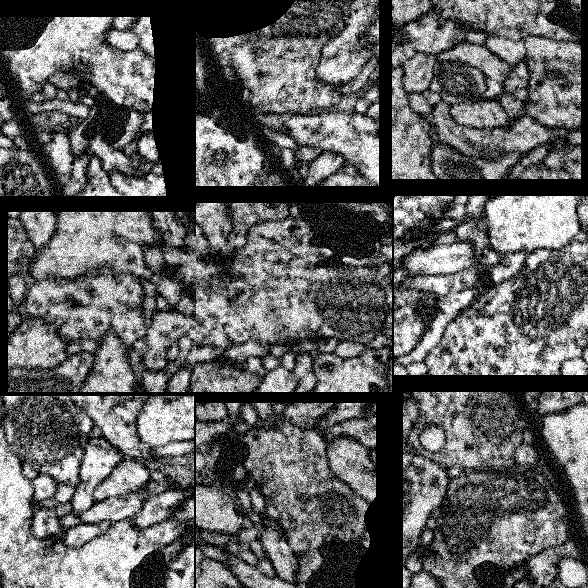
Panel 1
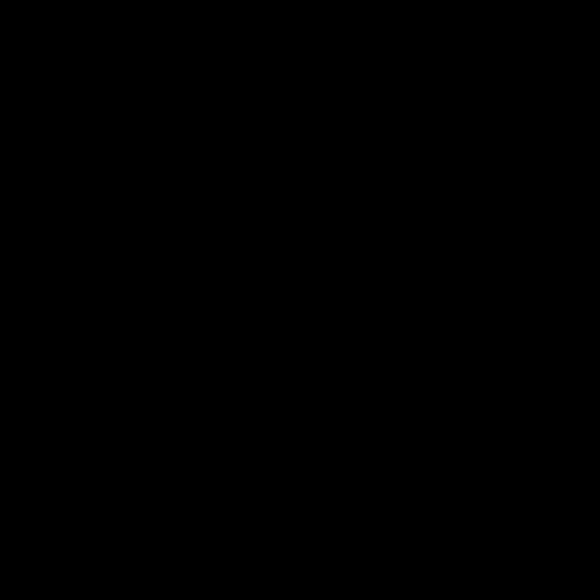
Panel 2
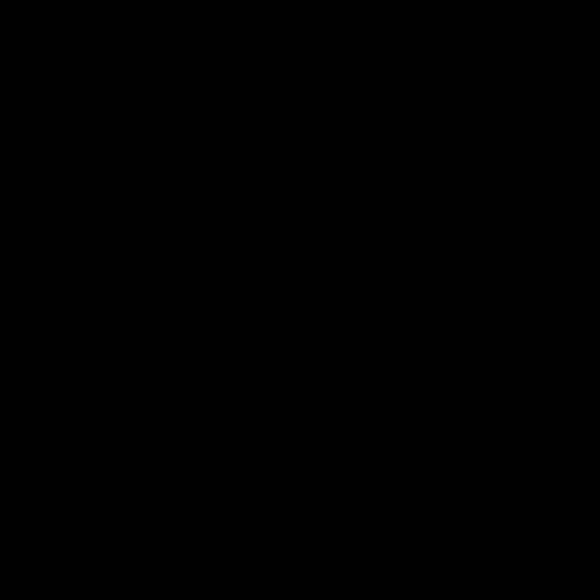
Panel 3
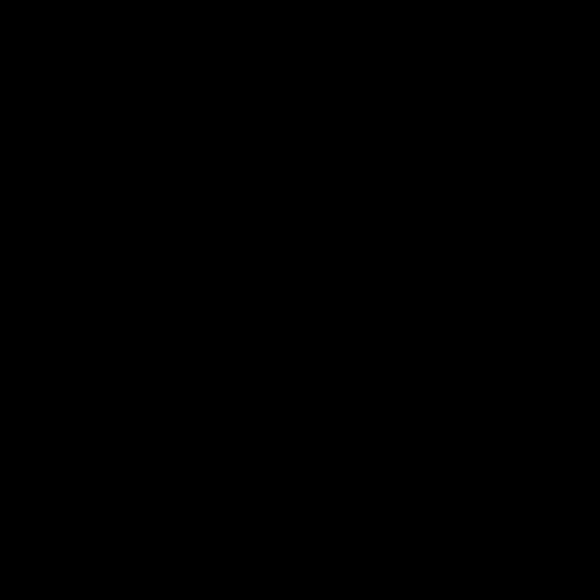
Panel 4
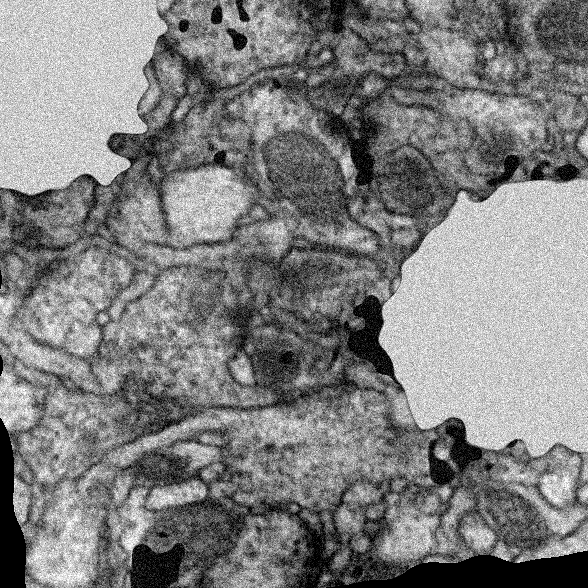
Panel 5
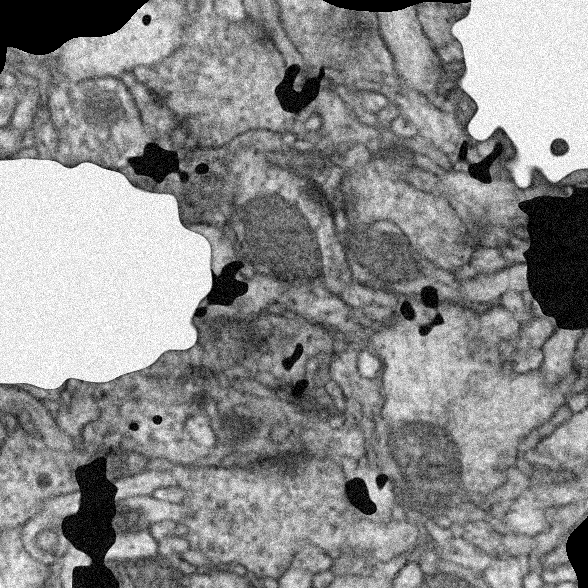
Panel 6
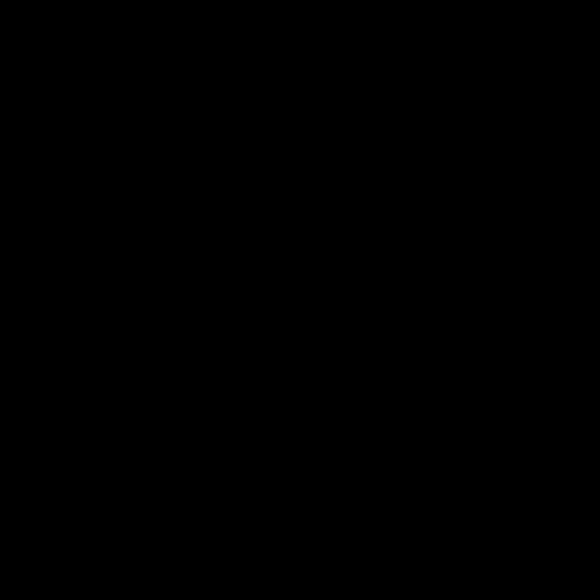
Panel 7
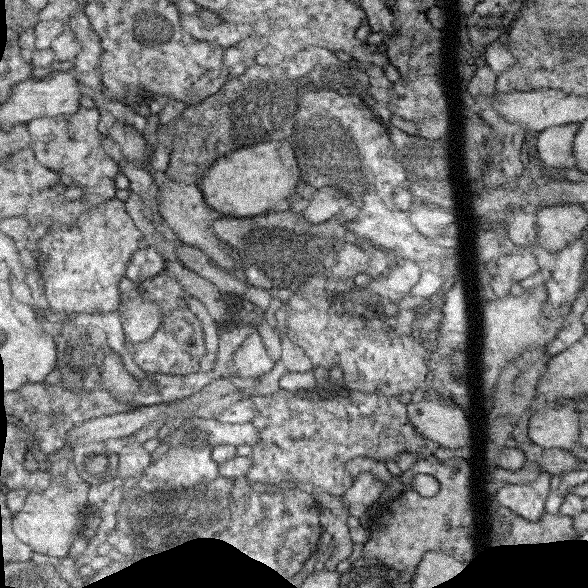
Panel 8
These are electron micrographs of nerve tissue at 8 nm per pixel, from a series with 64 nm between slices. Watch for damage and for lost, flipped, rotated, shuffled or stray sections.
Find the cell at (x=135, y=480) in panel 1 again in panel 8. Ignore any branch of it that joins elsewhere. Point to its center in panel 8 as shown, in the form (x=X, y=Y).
(x=560, y=224)

